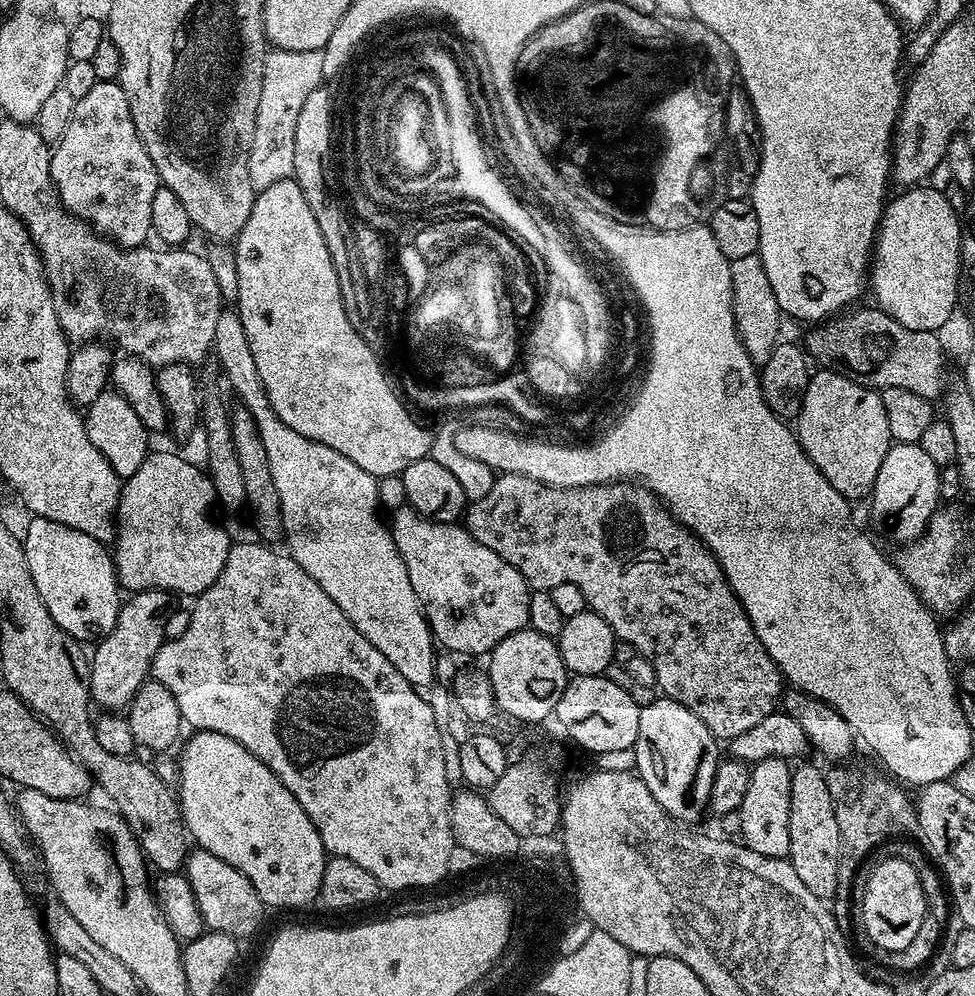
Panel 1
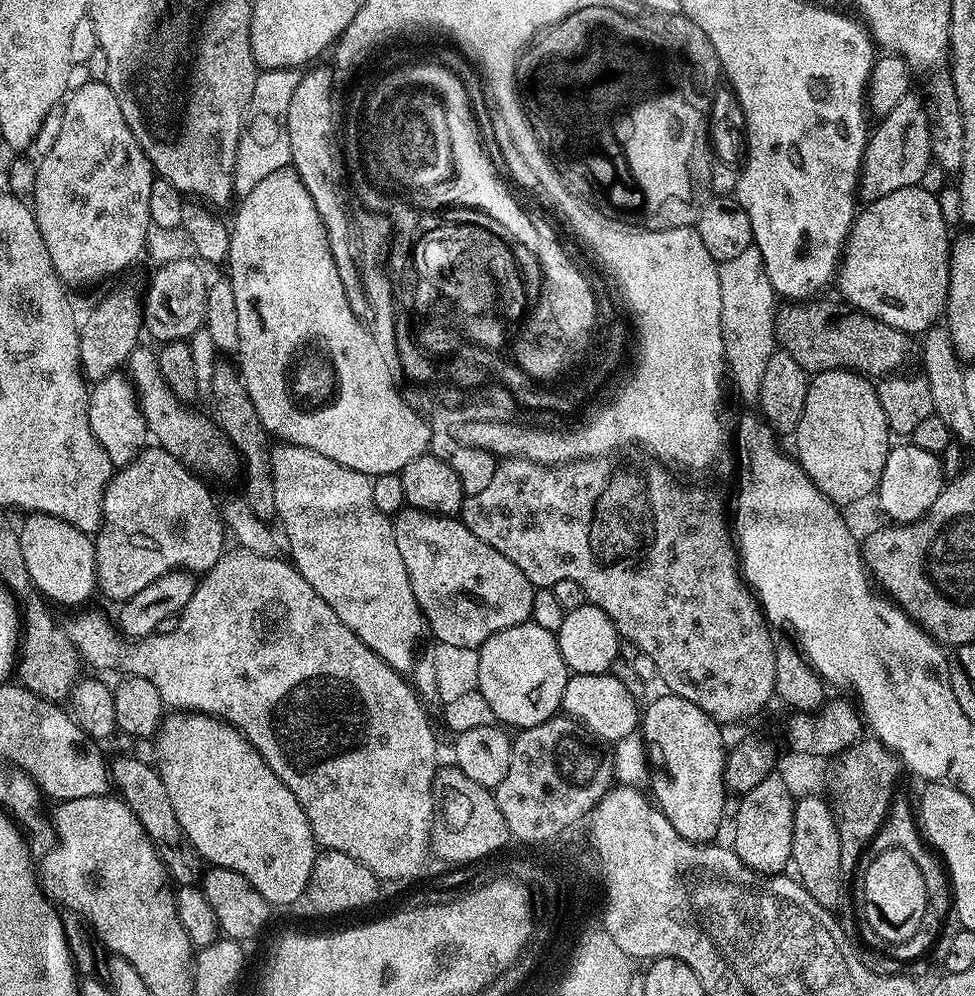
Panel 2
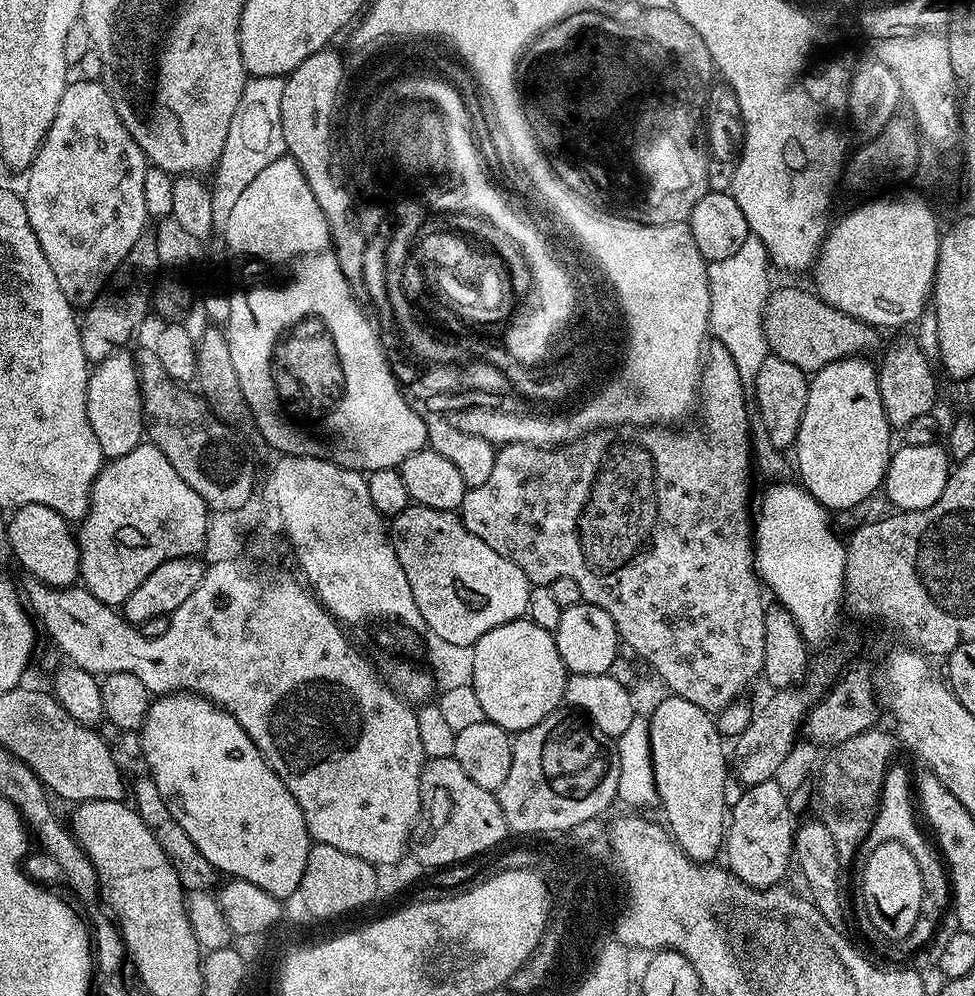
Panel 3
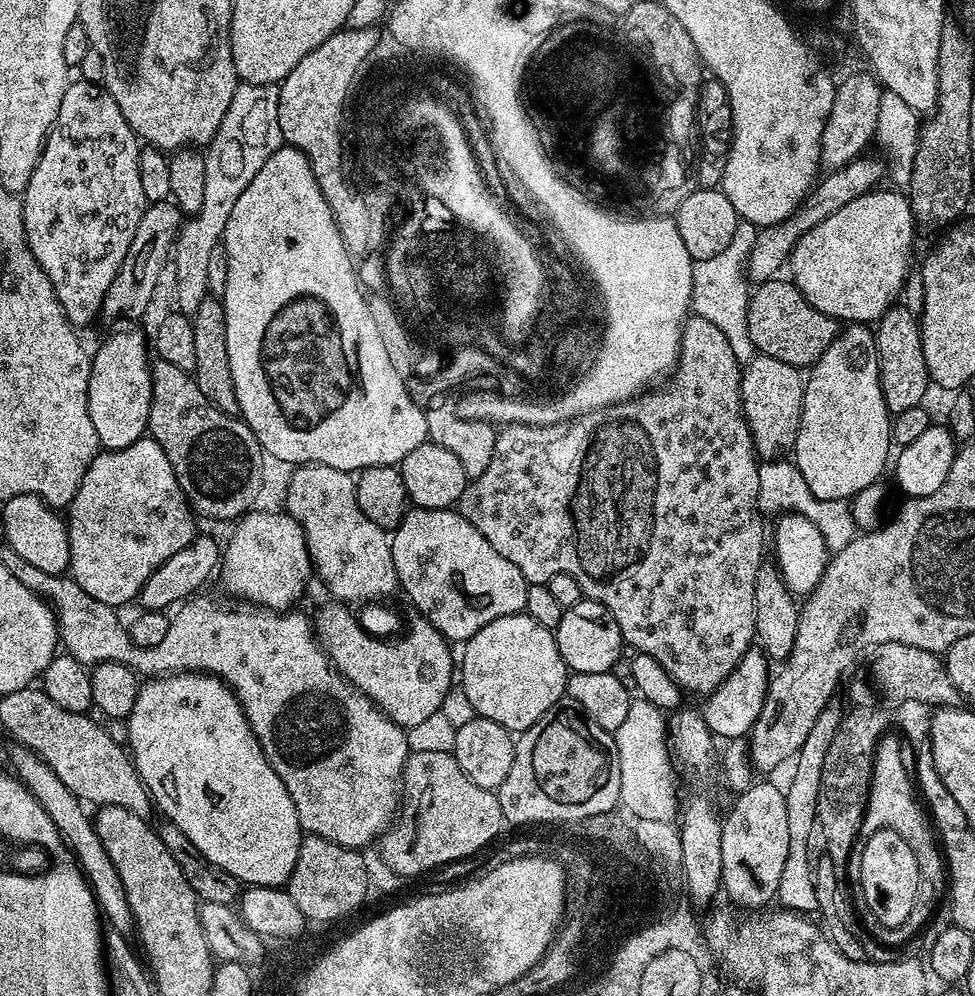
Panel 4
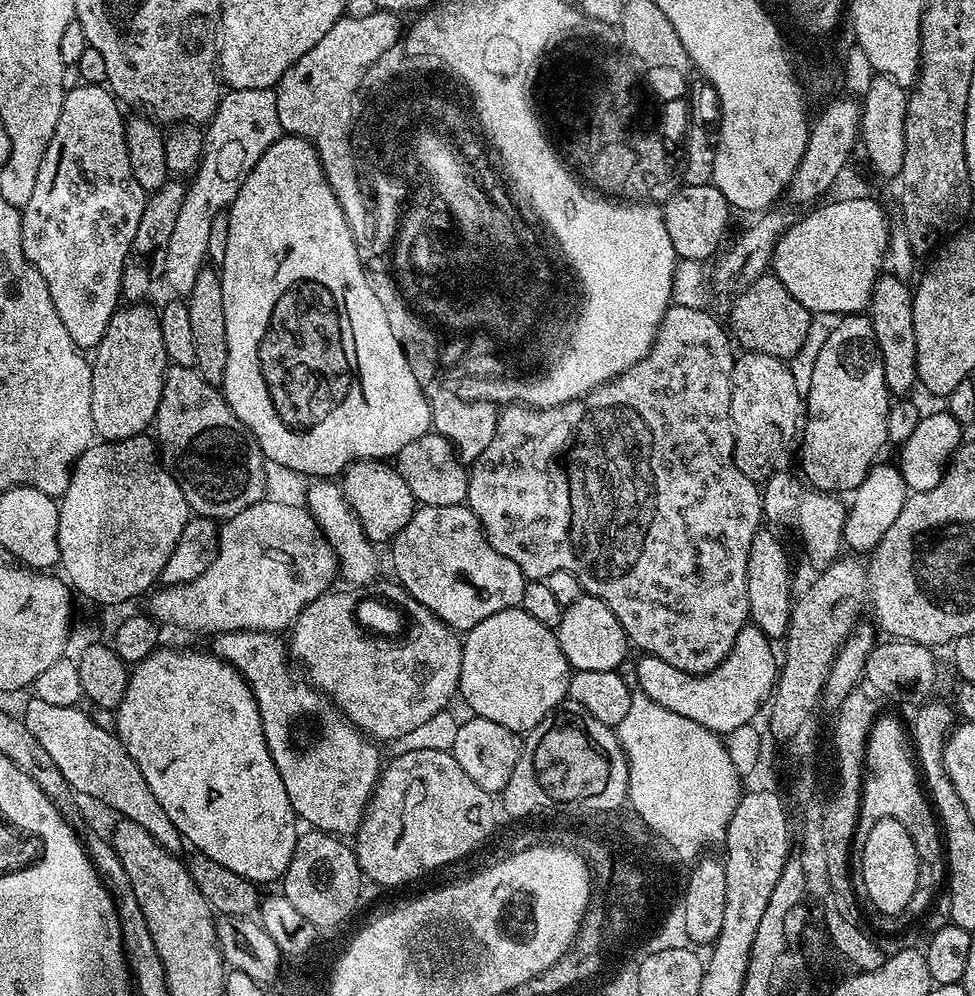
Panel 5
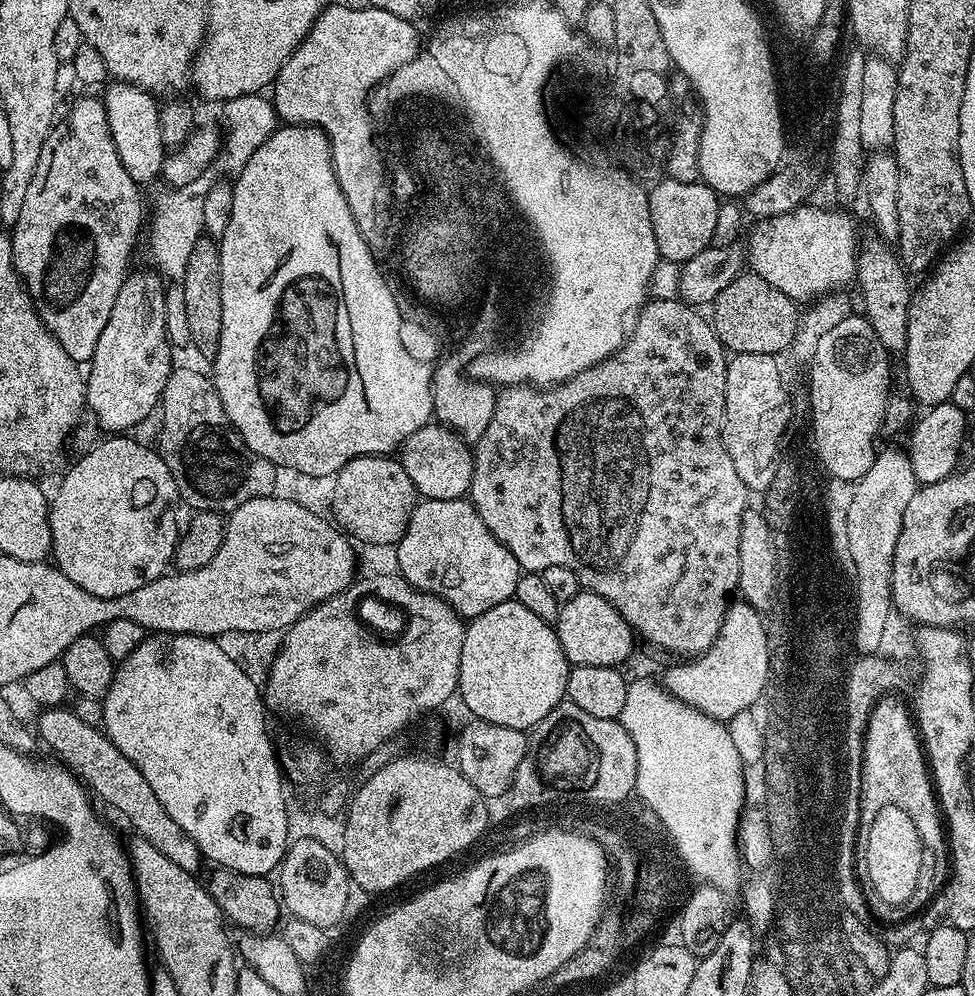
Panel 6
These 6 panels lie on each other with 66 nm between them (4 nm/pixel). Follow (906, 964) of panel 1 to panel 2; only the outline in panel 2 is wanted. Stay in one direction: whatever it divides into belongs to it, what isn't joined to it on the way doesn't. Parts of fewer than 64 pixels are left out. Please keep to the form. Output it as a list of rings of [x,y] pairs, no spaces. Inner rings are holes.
[[[899,802],[891,805],[891,811],[885,818],[884,824],[878,829],[876,836],[867,845],[863,854],[859,856],[855,871],[860,874],[864,873],[879,855],[894,849],[906,850],[906,854],[910,854],[910,858],[914,858],[914,862],[922,874],[922,882],[926,882],[928,905],[926,914],[922,914],[922,922],[918,926],[918,930],[914,930],[914,934],[910,934],[910,938],[906,938],[902,943],[891,945],[890,952],[896,960],[920,960],[924,955],[928,956],[933,951],[940,937],[944,918],[952,910],[952,886],[948,883],[948,873],[939,855],[926,843],[913,809],[911,812],[906,805],[899,804]]]

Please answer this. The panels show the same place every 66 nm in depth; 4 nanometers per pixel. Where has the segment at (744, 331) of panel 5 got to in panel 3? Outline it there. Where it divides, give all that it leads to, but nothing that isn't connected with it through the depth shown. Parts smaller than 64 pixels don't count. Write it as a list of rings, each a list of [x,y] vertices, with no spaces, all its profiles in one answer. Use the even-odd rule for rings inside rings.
[[[777,287],[768,297],[764,328],[771,355],[790,362],[790,366],[798,366],[798,370],[805,374],[815,374],[830,366],[830,362],[859,357],[866,354],[862,352],[872,352],[879,346],[881,333],[871,324],[830,306],[819,296],[808,292],[800,288]]]

